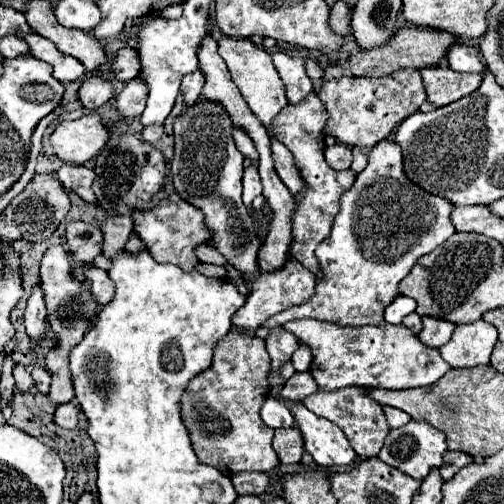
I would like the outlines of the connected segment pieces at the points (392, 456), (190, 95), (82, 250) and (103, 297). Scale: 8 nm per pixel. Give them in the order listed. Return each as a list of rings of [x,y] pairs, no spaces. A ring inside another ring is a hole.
[[[409,421],[405,427],[389,431],[389,435],[385,439],[385,445],[383,445],[381,453],[379,453],[379,459],[385,461],[387,465],[407,473],[409,477],[423,479],[423,477],[427,477],[427,473],[433,467],[443,465],[445,449],[447,449],[447,445],[445,445],[445,433],[443,431],[435,429],[427,421]]]
[[[199,69],[183,77],[181,91],[185,95],[185,107],[191,107],[191,103],[195,103],[195,99],[201,95],[201,89],[203,89],[203,73]]]
[[[73,221],[65,231],[67,245],[71,253],[85,263],[93,263],[93,259],[103,251],[103,233],[99,227],[87,225],[83,221]]]
[[[89,267],[85,271],[85,281],[89,283],[91,287],[91,293],[97,297],[97,303],[101,305],[107,305],[113,295],[115,295],[115,285],[111,283],[109,275],[105,269],[99,269],[99,267]]]

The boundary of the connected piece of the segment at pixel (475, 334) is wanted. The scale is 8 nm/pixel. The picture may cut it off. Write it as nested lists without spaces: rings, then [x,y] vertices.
[[[479,319],[475,323],[457,325],[453,337],[439,347],[439,353],[451,367],[479,367],[489,363],[495,343],[497,329]]]

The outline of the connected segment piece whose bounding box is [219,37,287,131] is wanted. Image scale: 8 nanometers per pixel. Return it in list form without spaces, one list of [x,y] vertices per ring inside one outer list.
[[[223,37],[219,41],[219,55],[225,59],[227,69],[231,73],[231,79],[239,87],[239,91],[241,91],[243,99],[247,101],[249,109],[265,125],[265,129],[271,129],[273,131],[273,119],[287,105],[287,97],[285,97],[285,91],[283,91],[283,83],[279,79],[279,73],[277,73],[277,69],[273,65],[271,53],[267,53],[263,47],[253,45],[249,39]]]

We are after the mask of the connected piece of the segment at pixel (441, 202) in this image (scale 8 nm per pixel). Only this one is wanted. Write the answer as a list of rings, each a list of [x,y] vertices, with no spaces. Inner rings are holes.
[[[381,141],[377,143],[369,153],[367,167],[357,175],[353,187],[341,197],[341,211],[337,213],[333,221],[331,235],[317,247],[315,255],[319,259],[319,265],[323,267],[323,277],[317,279],[315,295],[305,301],[303,305],[295,305],[283,313],[273,315],[263,323],[263,327],[281,327],[287,321],[295,319],[321,319],[331,321],[339,325],[381,325],[385,323],[383,311],[391,299],[397,297],[397,285],[401,279],[411,271],[415,261],[439,247],[443,241],[447,241],[455,227],[451,223],[451,211],[453,203],[449,199],[443,199],[439,195],[431,195],[411,183],[403,171],[403,155],[401,147],[393,141]]]

